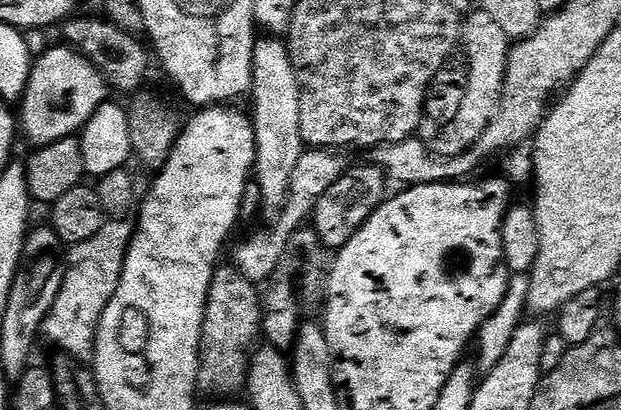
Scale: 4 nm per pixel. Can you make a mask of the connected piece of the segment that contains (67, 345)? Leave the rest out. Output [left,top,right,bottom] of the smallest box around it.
[43,217,135,363]

